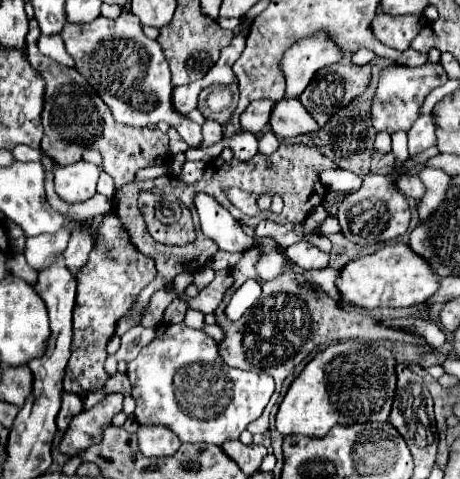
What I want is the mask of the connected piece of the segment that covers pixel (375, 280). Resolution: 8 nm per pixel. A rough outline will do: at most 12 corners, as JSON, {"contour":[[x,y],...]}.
{"contour":[[398,241],[344,265],[360,307],[428,301],[440,277]]}

